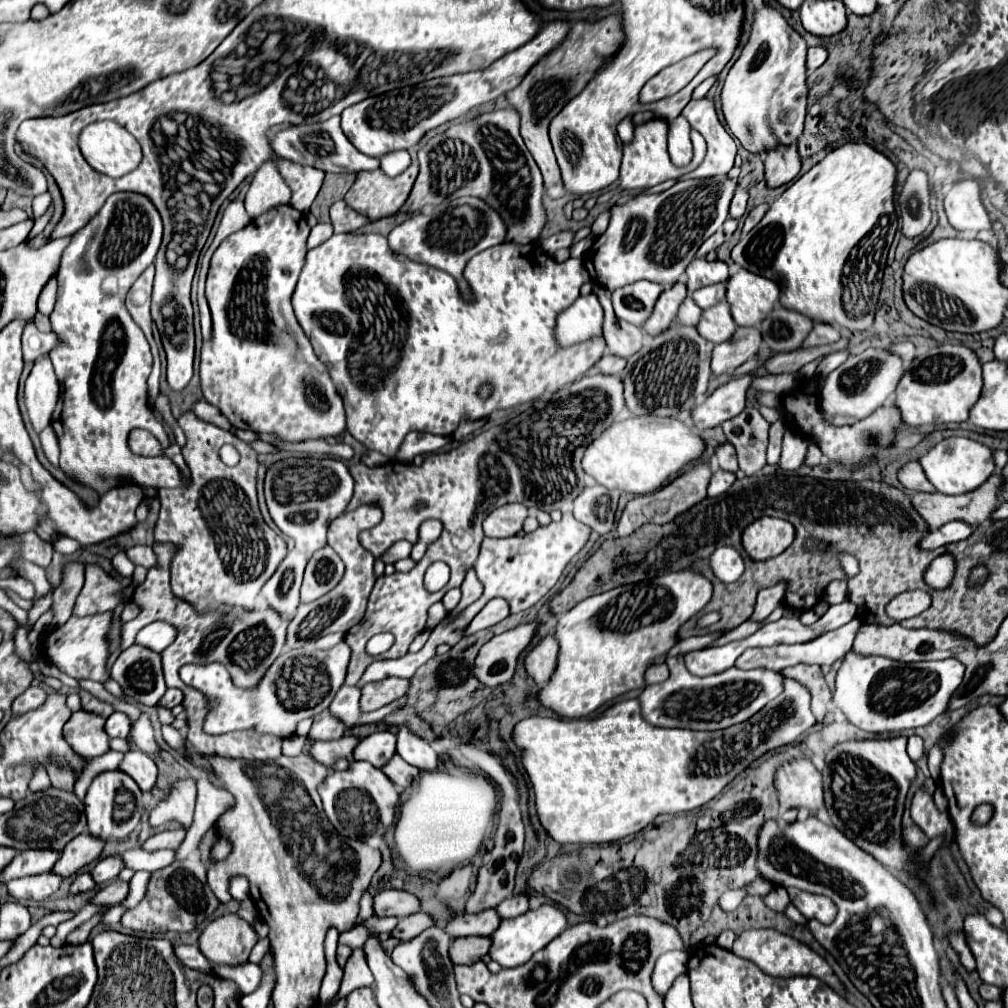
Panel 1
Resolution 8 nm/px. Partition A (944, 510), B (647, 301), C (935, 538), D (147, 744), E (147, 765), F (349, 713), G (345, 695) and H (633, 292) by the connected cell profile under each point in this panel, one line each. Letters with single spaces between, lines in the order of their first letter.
A
B H
C
D
E
F G

